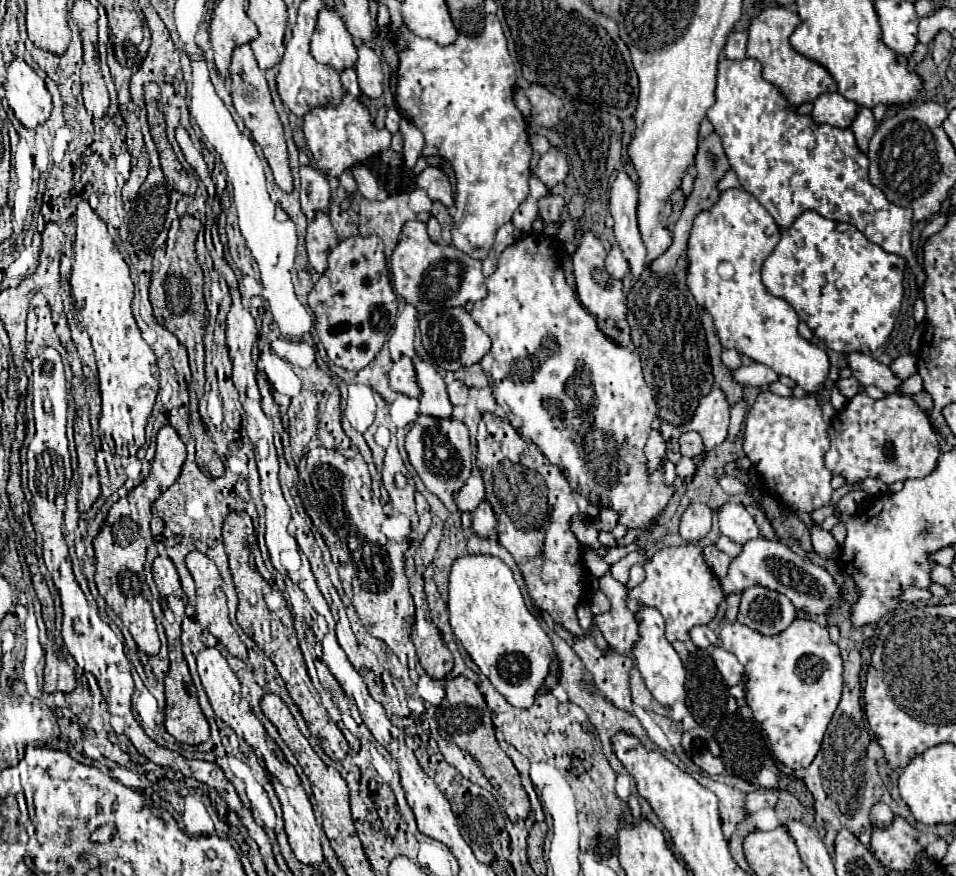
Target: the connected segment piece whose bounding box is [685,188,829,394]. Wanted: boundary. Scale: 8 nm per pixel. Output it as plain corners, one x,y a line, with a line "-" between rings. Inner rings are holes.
739,188
725,190
709,210
699,212
693,220
693,228
691,228
691,234
687,240
689,264
687,264
685,284
687,284
687,290
693,294
697,306
701,310
707,310
713,316
713,324
715,324
715,330
719,334
723,348
733,348
741,356
747,356
753,362
769,366
779,376
783,374
783,376
793,378
797,382
797,386
801,386
809,394
817,394
819,390
825,388
825,380
827,380
827,372
829,372
827,352
813,346
811,342
807,342
799,336
799,332
797,332
799,318
797,318
793,306
781,298
769,296
763,288
763,282
761,282
761,264
769,256
769,252
773,252
779,238
781,238
779,226
769,216
769,212
749,192
739,190
-
721,262
733,264
733,268
735,268
733,278
723,280
717,274
717,266

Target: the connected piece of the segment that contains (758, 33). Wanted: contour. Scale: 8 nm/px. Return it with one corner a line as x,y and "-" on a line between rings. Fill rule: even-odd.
775,6
775,8
765,8
759,16
751,18
749,28
747,28
747,34
749,34
747,56
757,58
763,64
763,78
779,86
785,98
795,106
803,102
813,102
823,92
837,90
833,76
821,64
801,56
797,50
791,48
789,36
799,26
799,22
801,20
797,12
791,12
789,8
783,8
783,6

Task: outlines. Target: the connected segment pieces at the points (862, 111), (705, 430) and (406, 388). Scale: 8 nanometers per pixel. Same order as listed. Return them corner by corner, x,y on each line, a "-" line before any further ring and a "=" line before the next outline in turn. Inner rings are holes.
859,108
857,112
857,118
853,120
851,124
851,130
855,134
855,140
857,140
857,146
867,152
867,144
871,140
871,136
875,134
877,130
877,120
873,116
873,112
869,108
=
713,388
707,396
703,396
695,408
695,414
689,422
677,426
679,434
685,432
697,432
703,438
703,454
695,456
693,462
697,468
701,468
705,456
715,450
719,444
723,444
727,436
727,424
729,424
729,404
723,396
723,392
=
401,356
397,362
393,362
393,368
389,370
389,386
405,396
419,398
421,390
417,388
415,372
413,372
413,360
407,356

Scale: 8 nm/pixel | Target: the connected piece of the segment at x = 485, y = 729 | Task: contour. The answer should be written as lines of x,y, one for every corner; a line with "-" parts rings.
457,676
453,680
447,682
445,686
445,700
441,702
441,706
437,708
437,722
439,722
439,734
445,740
455,742
461,750
469,752
479,768
483,770
485,778
491,782
491,786
503,796
505,800
505,812
511,818
511,822
517,820
525,820
529,814
529,798
527,792
521,786
521,778
517,768
513,766
511,758
499,748
497,740
495,740
495,732
493,732
493,724
491,724
491,712
485,704
485,698
481,696
477,684
465,676

